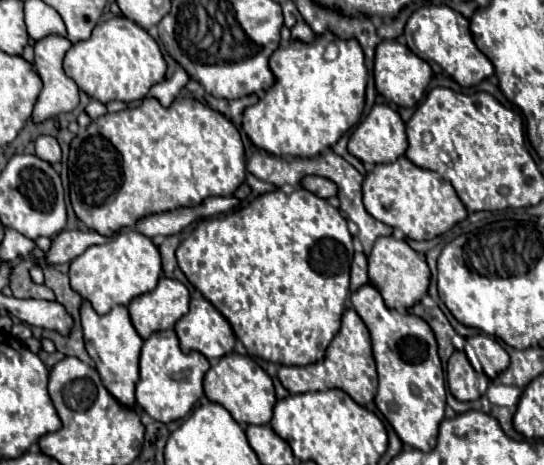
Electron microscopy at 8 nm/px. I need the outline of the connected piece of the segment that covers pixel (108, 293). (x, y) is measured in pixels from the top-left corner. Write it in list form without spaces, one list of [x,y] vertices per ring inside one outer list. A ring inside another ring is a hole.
[[[122,230],[116,238],[100,244],[100,246],[90,246],[84,254],[80,254],[76,260],[72,260],[70,264],[70,284],[72,288],[92,304],[92,308],[98,314],[106,314],[112,306],[116,304],[130,304],[132,298],[146,294],[150,290],[154,290],[154,286],[158,284],[162,276],[162,262],[160,262],[160,254],[158,248],[152,244],[152,240],[136,230]]]

